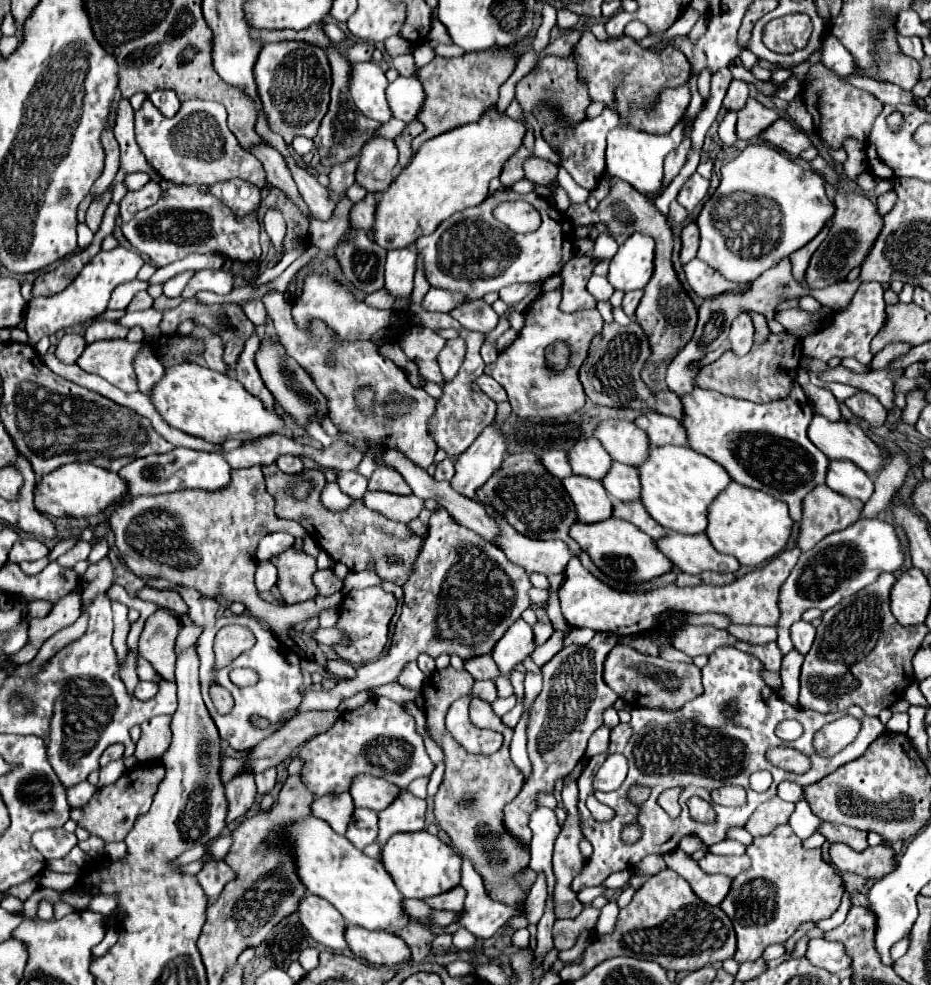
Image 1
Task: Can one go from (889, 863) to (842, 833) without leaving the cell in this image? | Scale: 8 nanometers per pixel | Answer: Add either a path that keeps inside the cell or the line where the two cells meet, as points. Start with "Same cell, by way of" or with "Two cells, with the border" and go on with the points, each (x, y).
Two cells, with the border (831, 842), (847, 844), (851, 849), (858, 852), (864, 851), (868, 846)

